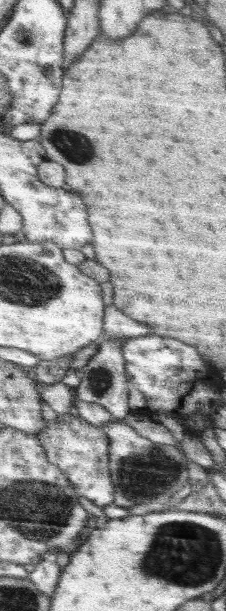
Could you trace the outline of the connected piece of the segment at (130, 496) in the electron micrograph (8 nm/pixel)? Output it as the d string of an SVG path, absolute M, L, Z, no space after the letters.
M123 421L102 424L108 435L110 446L108 458L112 484L115 488L113 503L130 509L138 504L150 502L168 503L188 481L188 462L184 453L175 446L152 442L139 435Z

